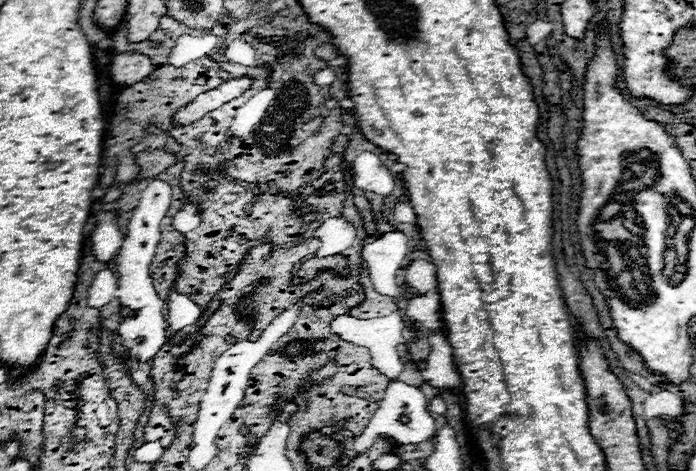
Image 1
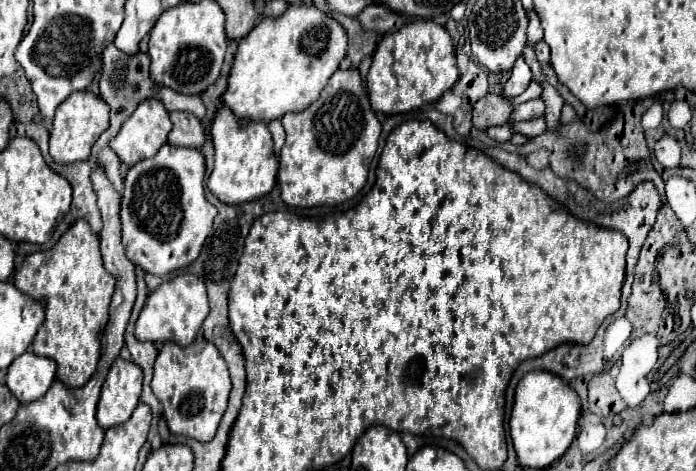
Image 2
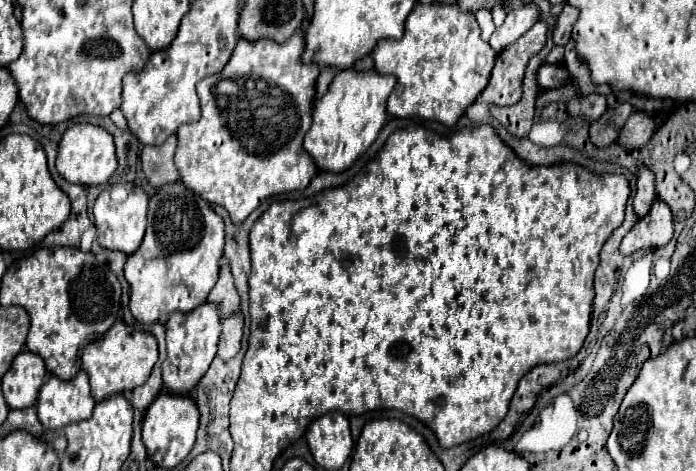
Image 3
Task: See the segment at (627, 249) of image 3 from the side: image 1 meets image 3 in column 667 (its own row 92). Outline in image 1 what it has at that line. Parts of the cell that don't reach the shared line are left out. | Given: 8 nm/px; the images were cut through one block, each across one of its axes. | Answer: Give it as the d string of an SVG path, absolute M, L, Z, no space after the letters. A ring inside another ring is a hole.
M240 76L240 78L230 78L226 82L222 82L220 86L200 94L198 98L194 98L190 104L182 106L174 116L174 124L180 126L190 126L194 122L198 122L200 118L204 118L208 112L220 108L222 104L238 98L240 94L244 94L248 88L252 88L254 80L250 76Z

